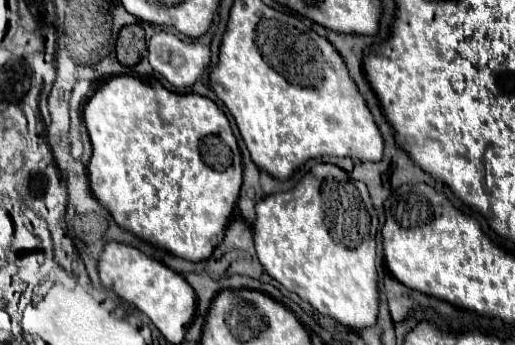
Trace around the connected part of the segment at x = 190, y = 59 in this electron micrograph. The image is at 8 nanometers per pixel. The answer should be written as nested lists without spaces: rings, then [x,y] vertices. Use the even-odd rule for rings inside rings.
[[[157,32],[147,42],[147,58],[153,70],[163,74],[175,88],[193,86],[211,62],[207,46],[185,42],[171,32]]]

